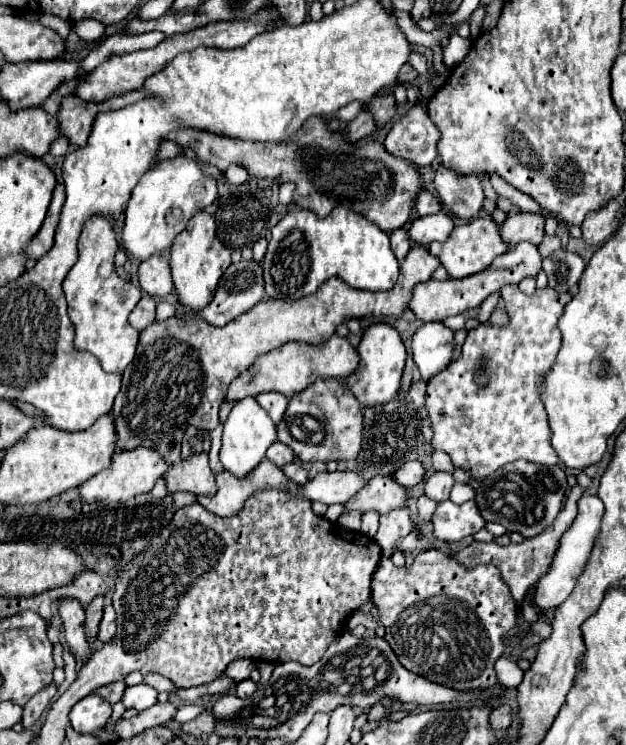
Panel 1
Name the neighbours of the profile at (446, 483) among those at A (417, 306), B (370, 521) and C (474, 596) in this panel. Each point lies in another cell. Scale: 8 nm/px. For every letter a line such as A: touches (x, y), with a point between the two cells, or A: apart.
A: apart
B: apart
C: apart

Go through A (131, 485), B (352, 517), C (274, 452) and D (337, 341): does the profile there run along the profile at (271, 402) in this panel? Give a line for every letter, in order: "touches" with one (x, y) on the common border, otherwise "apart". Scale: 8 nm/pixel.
A: apart
B: apart
C: apart
D: touches (273, 390)

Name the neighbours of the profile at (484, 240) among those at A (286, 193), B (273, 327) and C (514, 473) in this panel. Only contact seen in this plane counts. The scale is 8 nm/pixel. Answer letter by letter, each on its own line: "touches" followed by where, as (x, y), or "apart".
A: apart
B: touches (433, 254)
C: apart

